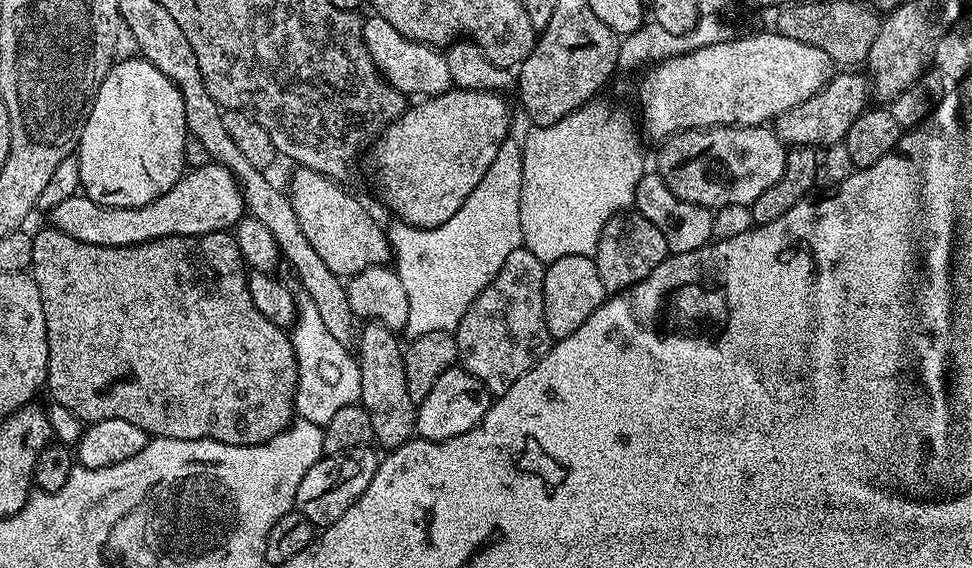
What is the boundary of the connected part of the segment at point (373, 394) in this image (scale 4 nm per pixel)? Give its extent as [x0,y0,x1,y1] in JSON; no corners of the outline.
[358,322,418,450]

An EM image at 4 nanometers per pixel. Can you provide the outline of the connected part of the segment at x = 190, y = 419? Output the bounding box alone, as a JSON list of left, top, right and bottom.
[30,226,298,444]

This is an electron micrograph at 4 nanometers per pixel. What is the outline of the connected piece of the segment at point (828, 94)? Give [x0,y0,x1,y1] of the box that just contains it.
[774,70,870,148]

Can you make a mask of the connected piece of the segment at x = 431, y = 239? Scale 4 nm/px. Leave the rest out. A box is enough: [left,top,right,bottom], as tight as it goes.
[387,138,524,337]

